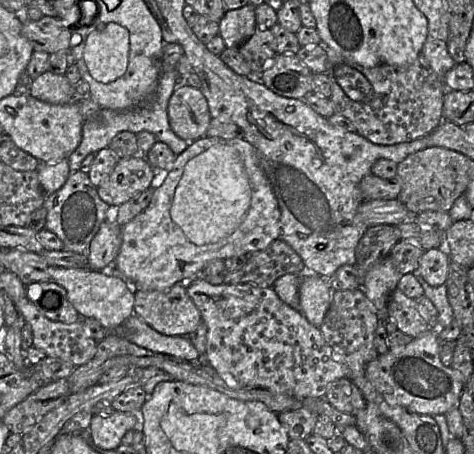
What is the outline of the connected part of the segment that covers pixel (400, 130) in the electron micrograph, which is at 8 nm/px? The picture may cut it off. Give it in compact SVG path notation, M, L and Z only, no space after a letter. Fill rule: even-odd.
M332 49L326 50L328 56L326 73L332 84L330 100L335 108L335 113L352 121L357 133L370 142L380 145L411 142L431 134L444 121L443 105L447 89L444 80L432 70L422 56L422 52L412 64L406 67L379 65L374 68L367 68Z

